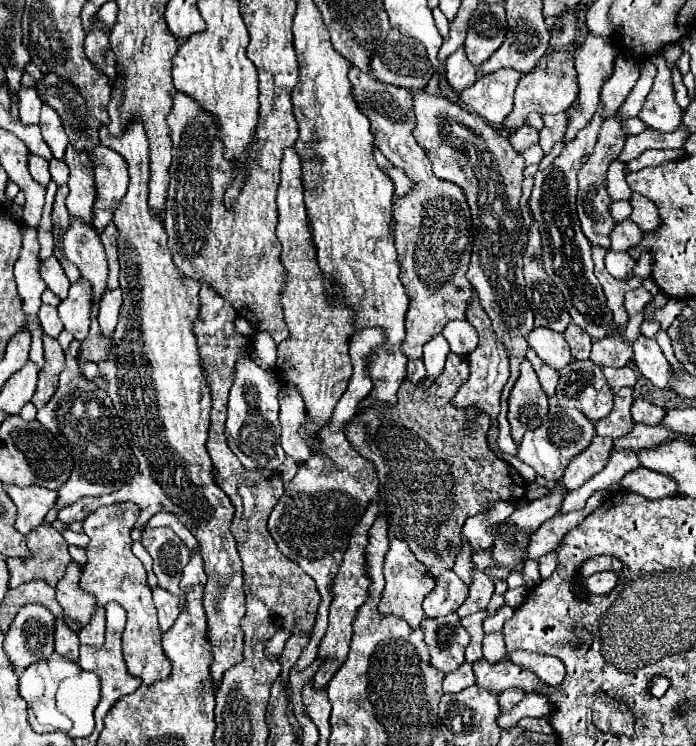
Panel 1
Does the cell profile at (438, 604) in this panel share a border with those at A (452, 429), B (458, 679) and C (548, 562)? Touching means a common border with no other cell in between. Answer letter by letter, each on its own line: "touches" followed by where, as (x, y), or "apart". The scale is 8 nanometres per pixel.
A: touches (443, 571)
B: apart
C: apart

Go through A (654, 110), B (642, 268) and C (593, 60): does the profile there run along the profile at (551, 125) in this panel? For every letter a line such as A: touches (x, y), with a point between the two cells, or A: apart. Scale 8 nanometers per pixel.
A: apart
B: apart
C: touches (568, 124)

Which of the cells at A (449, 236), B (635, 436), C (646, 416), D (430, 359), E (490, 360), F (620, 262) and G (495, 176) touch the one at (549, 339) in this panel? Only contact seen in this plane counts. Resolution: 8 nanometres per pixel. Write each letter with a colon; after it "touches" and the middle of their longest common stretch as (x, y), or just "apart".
A: apart
B: apart
C: apart
D: apart
E: apart
F: apart
G: touches (527, 335)

